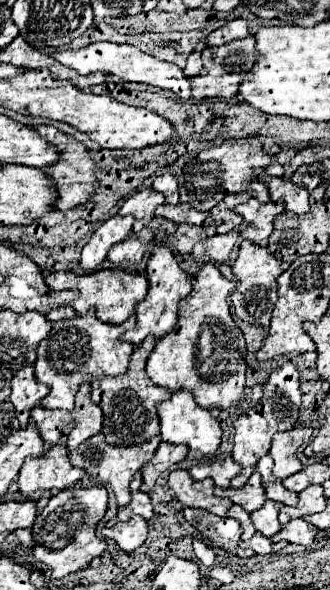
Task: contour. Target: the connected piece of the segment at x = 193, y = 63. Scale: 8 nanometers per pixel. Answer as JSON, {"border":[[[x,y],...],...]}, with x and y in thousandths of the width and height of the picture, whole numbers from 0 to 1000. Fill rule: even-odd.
{"border":[[[582,88],[576,95],[570,95],[570,108],[564,108],[564,115],[558,115],[558,122],[564,122],[564,129],[594,129],[600,122],[612,119],[612,98],[606,98],[606,88]]]}

